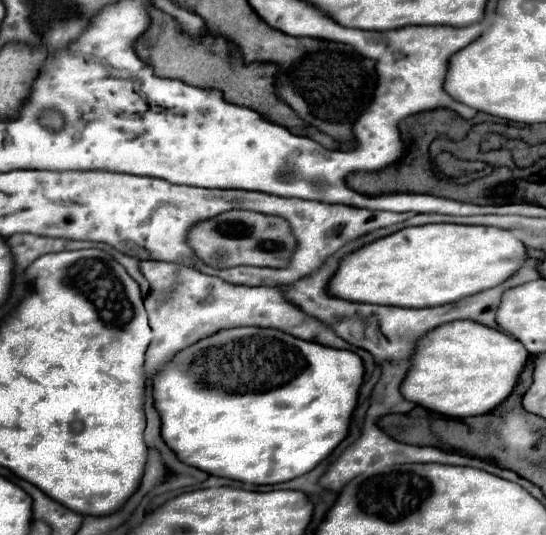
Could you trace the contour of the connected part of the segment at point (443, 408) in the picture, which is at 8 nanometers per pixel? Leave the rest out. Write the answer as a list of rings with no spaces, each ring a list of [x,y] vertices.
[[[454,320],[448,322],[446,326],[436,326],[434,330],[430,330],[430,334],[426,334],[426,338],[422,338],[422,342],[418,342],[418,350],[414,350],[414,358],[410,362],[406,378],[402,380],[400,392],[406,400],[450,418],[478,416],[484,414],[486,410],[496,408],[502,400],[508,398],[508,394],[516,386],[518,374],[524,368],[526,360],[528,352],[518,340],[502,336],[500,330],[486,328],[484,324],[476,324],[472,320]]]

